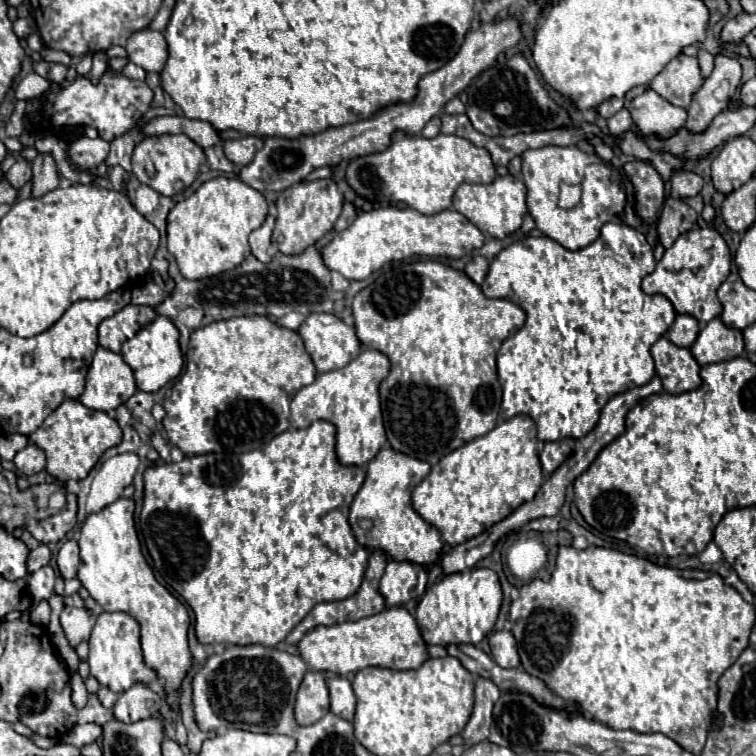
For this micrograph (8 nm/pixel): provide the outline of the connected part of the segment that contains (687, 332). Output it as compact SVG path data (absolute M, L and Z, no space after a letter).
M676 315L672 327L668 329L666 337L678 345L678 347L692 347L692 343L696 341L700 333L700 323L696 323L696 319L692 319L692 315Z

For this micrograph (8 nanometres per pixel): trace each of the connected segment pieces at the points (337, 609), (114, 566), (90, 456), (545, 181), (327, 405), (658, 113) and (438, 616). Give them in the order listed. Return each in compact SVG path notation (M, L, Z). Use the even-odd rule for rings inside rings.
M374 551L374 553L370 555L370 563L368 563L368 569L366 569L366 575L364 575L364 581L362 581L360 589L358 589L352 597L348 597L348 599L330 601L330 603L318 603L318 605L292 629L292 633L286 637L286 643L288 643L288 645L298 645L300 639L302 639L308 631L316 629L318 625L330 627L330 625L346 623L346 621L360 621L360 619L364 619L364 617L370 617L370 615L376 615L376 613L384 611L384 599L382 599L382 595L378 593L378 583L380 583L382 575L384 575L384 569L386 569L386 555L384 555L382 551Z
M122 497L104 507L102 511L88 515L80 529L78 545L78 579L82 587L104 611L124 611L140 623L144 661L160 677L166 679L168 703L174 705L180 681L192 665L186 637L190 615L186 607L156 581L150 565L142 555L138 533L134 527L134 499Z
M66 399L58 409L54 409L54 417L50 417L50 421L52 419L54 423L48 429L40 427L28 437L34 445L44 449L48 459L46 471L58 481L84 479L90 473L90 469L96 465L100 455L106 449L118 445L122 439L122 429L118 427L116 419L108 417L104 411L94 411L84 407L78 399Z
M550 145L550 147L542 147L542 149L524 151L522 153L522 177L528 187L528 213L534 217L536 227L546 237L556 239L556 243L560 243L562 247L568 247L570 251L576 251L576 249L582 249L582 247L594 243L600 237L600 227L604 223L620 217L626 207L626 189L624 189L622 181L618 181L614 169L608 163L604 163L596 153L586 153L576 145L570 145L570 147L552 147ZM560 181L570 183L570 185L576 185L576 183L582 185L582 201L578 207L568 209L568 211L558 207L558 183Z
M364 349L346 367L320 373L312 385L302 387L292 399L290 423L304 429L322 419L336 427L336 455L342 465L366 467L382 447L386 447L386 431L382 423L378 385L388 375L390 361L376 349Z
M644 91L632 101L626 101L626 109L642 135L660 133L668 137L686 123L686 109L670 105L654 91Z
M484 567L466 569L460 573L446 575L440 583L426 589L416 609L416 621L428 645L452 645L452 643L478 645L486 637L486 633L494 629L500 603L502 603L502 589L498 575L492 569Z

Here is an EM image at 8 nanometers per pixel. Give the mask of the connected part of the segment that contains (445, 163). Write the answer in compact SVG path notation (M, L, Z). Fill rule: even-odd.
M398 131L384 153L354 159L346 169L346 177L352 189L368 201L402 201L424 215L436 215L452 207L452 197L464 179L468 183L492 183L498 173L488 151L484 151L484 147L476 147L468 139L442 133L434 139L408 137Z

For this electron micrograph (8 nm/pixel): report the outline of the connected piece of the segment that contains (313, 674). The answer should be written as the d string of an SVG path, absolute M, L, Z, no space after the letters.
M308 671L296 695L296 705L294 705L296 723L312 725L318 719L322 719L322 715L326 715L328 711L330 703L328 703L326 681L320 671Z

